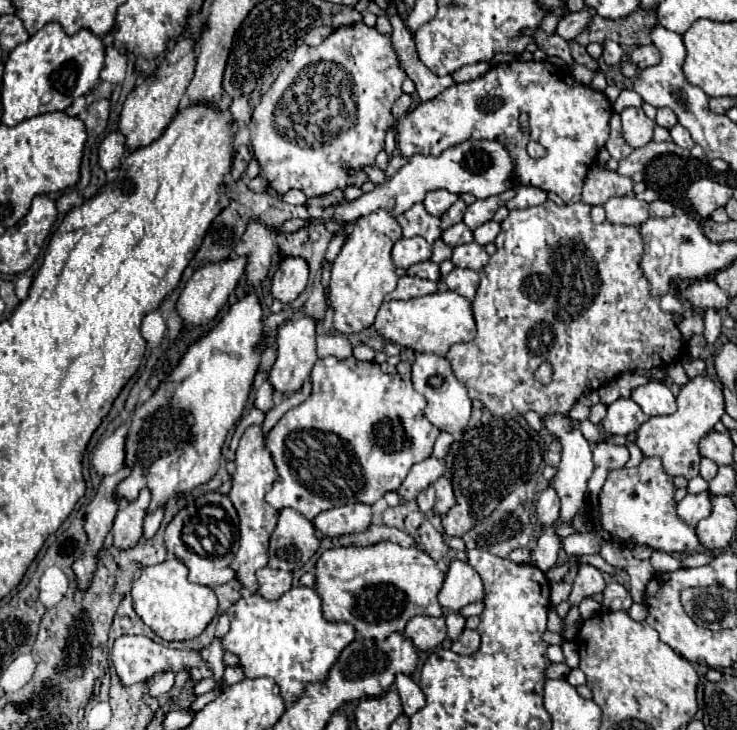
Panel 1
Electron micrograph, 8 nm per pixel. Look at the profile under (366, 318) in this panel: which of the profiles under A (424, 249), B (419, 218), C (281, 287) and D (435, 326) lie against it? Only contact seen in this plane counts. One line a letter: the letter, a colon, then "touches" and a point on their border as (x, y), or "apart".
A: touches (391, 250)
B: touches (399, 225)
C: apart
D: touches (376, 315)

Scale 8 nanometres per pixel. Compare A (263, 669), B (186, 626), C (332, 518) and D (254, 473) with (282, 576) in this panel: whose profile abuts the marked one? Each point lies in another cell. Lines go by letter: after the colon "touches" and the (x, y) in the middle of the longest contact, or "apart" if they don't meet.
A: touches (273, 599)
B: apart
C: apart
D: touches (257, 578)

